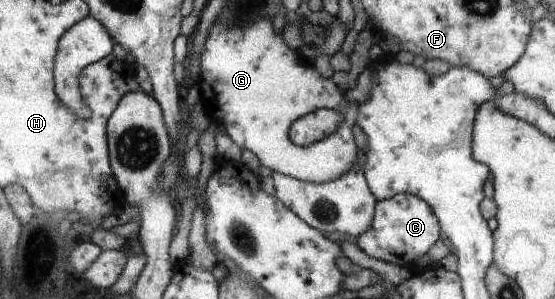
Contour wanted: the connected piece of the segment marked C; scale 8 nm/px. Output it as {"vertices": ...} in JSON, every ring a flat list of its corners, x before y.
{"vertices":[[399,193,382,201,376,201,374,217,369,230,357,237,357,246,377,260,407,267,414,260,427,254,441,238,441,227,433,211,424,200,412,194]]}

